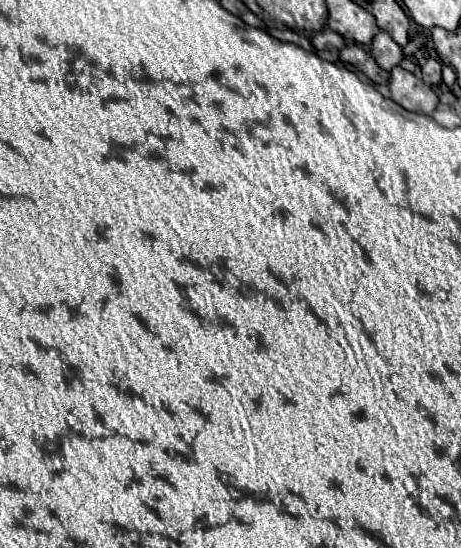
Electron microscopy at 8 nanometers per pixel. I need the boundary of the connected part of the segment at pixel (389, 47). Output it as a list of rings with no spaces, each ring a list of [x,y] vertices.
[[[379,32],[373,42],[371,42],[371,56],[373,60],[377,62],[377,66],[381,66],[383,70],[391,70],[393,66],[397,66],[403,58],[403,52],[401,52],[401,46],[397,46],[393,42],[393,38],[387,34],[387,32]]]

